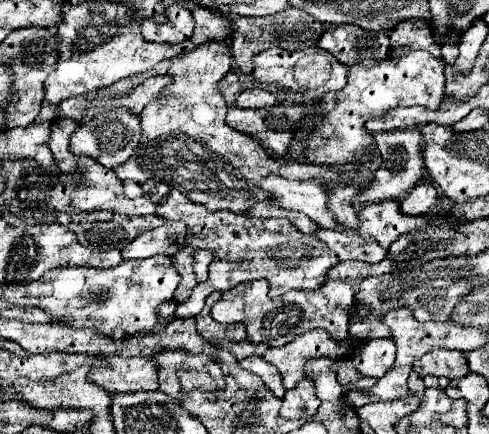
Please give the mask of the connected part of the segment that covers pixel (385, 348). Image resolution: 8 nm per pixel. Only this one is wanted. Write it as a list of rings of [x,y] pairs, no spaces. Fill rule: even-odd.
[[[368,340],[350,360],[362,376],[378,378],[386,374],[386,370],[390,370],[390,362],[394,362],[394,344],[386,340]],[[380,368],[384,368],[382,374]]]

